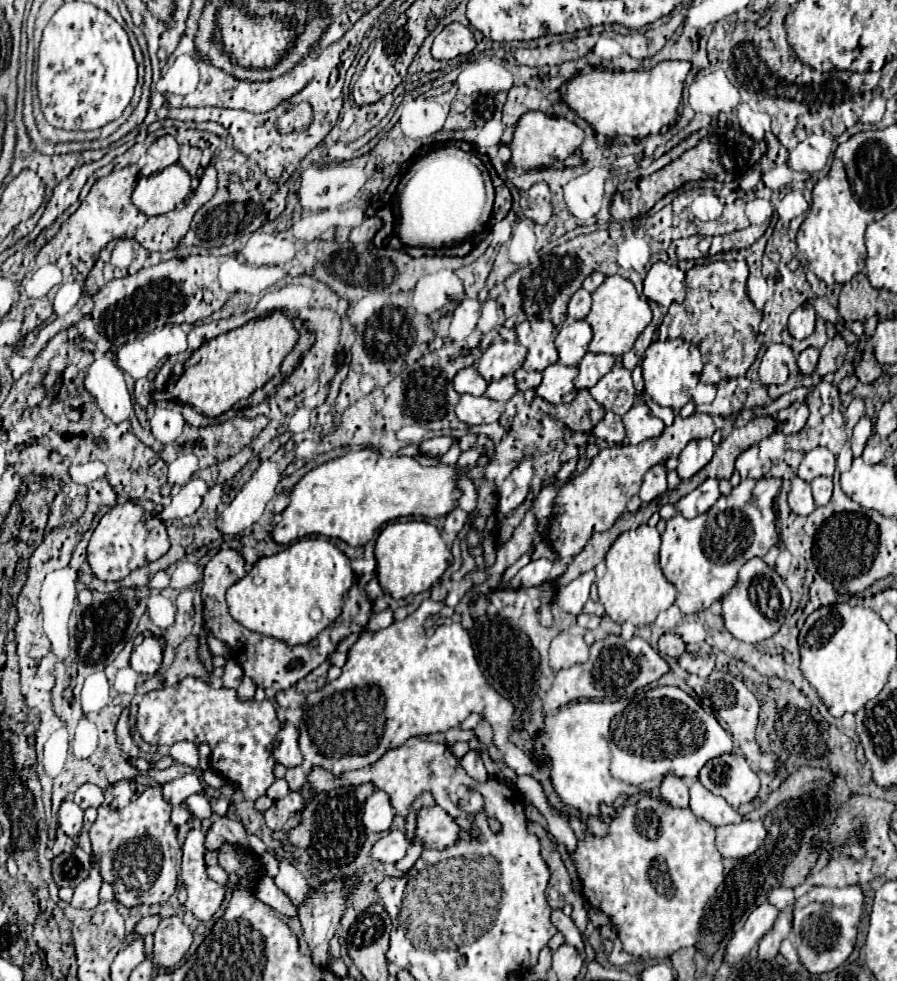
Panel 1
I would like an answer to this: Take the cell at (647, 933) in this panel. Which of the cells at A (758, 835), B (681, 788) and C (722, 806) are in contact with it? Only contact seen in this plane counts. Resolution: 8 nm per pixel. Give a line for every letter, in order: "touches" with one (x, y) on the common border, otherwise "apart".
A: touches (717, 846)
B: touches (673, 806)
C: touches (701, 817)

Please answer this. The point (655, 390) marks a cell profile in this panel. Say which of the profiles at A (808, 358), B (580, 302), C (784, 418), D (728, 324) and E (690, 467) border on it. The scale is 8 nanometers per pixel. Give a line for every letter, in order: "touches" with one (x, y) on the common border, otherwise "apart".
A: apart
B: apart
C: apart
D: touches (693, 345)
E: apart

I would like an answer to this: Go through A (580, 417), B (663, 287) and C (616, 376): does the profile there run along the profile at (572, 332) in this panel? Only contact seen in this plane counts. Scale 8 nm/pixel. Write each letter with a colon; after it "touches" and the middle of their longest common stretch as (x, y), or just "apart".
A: apart
B: apart
C: apart

